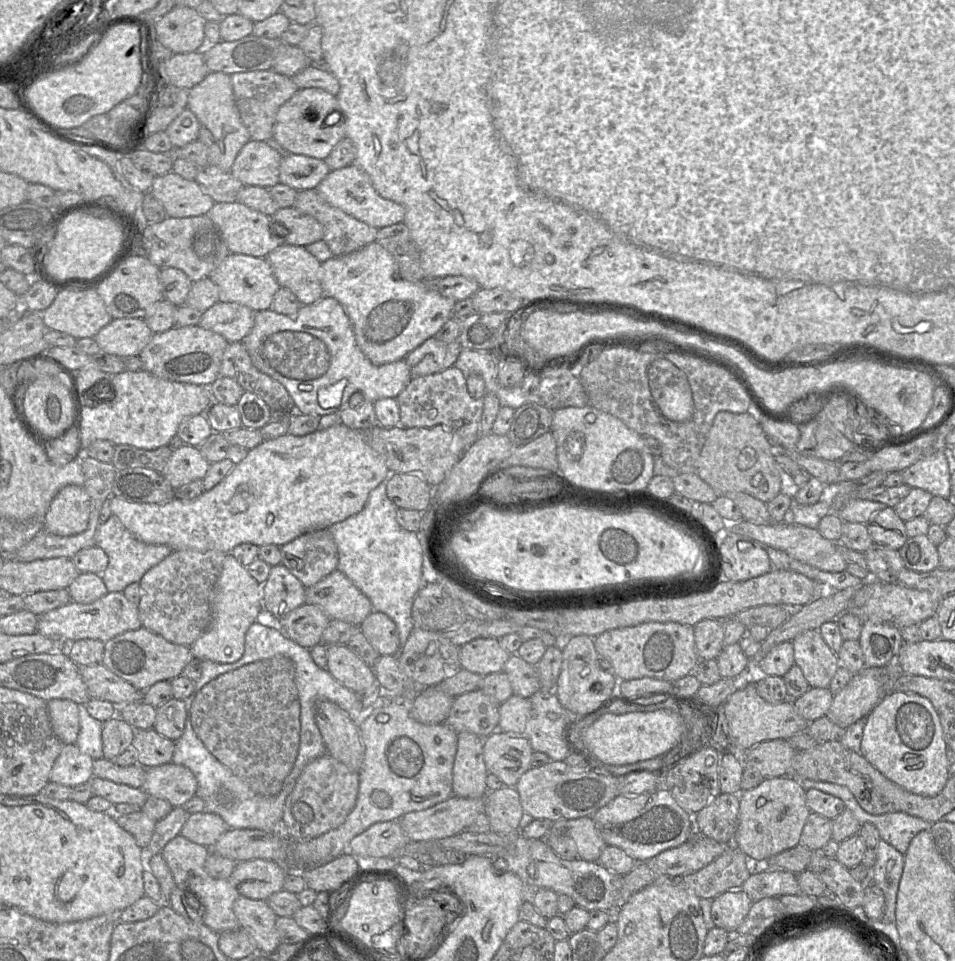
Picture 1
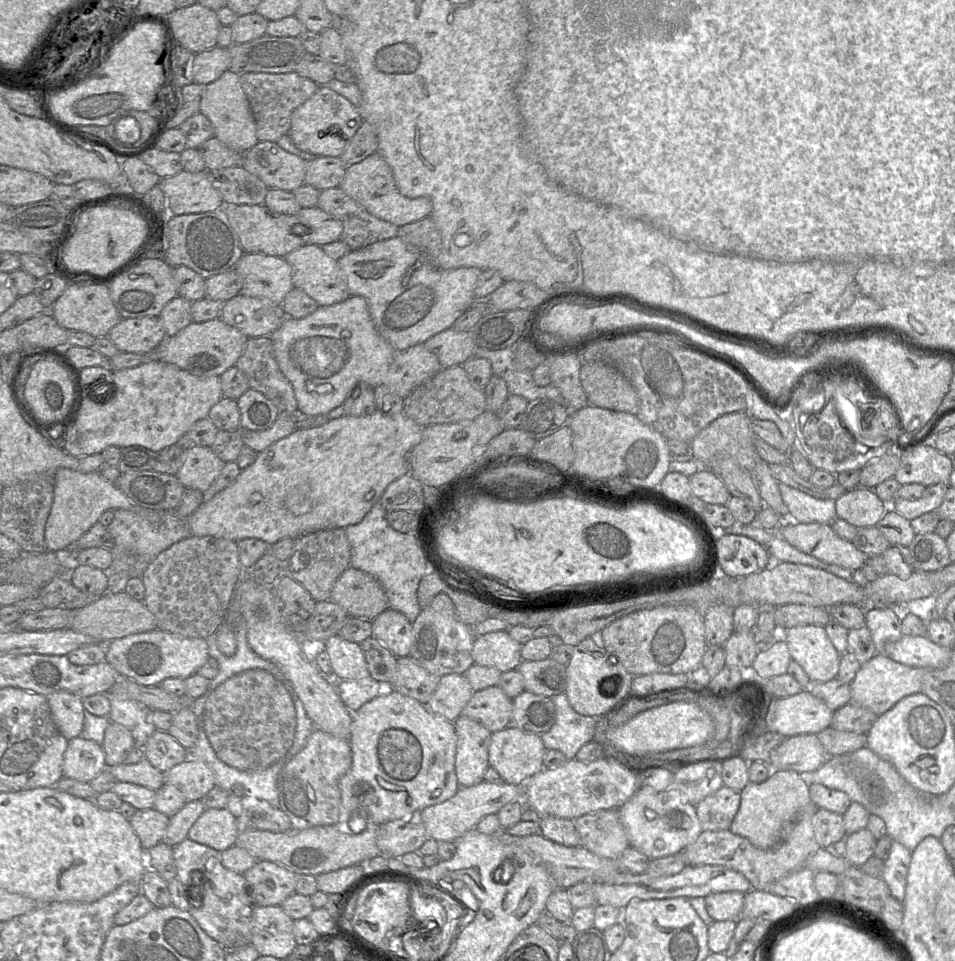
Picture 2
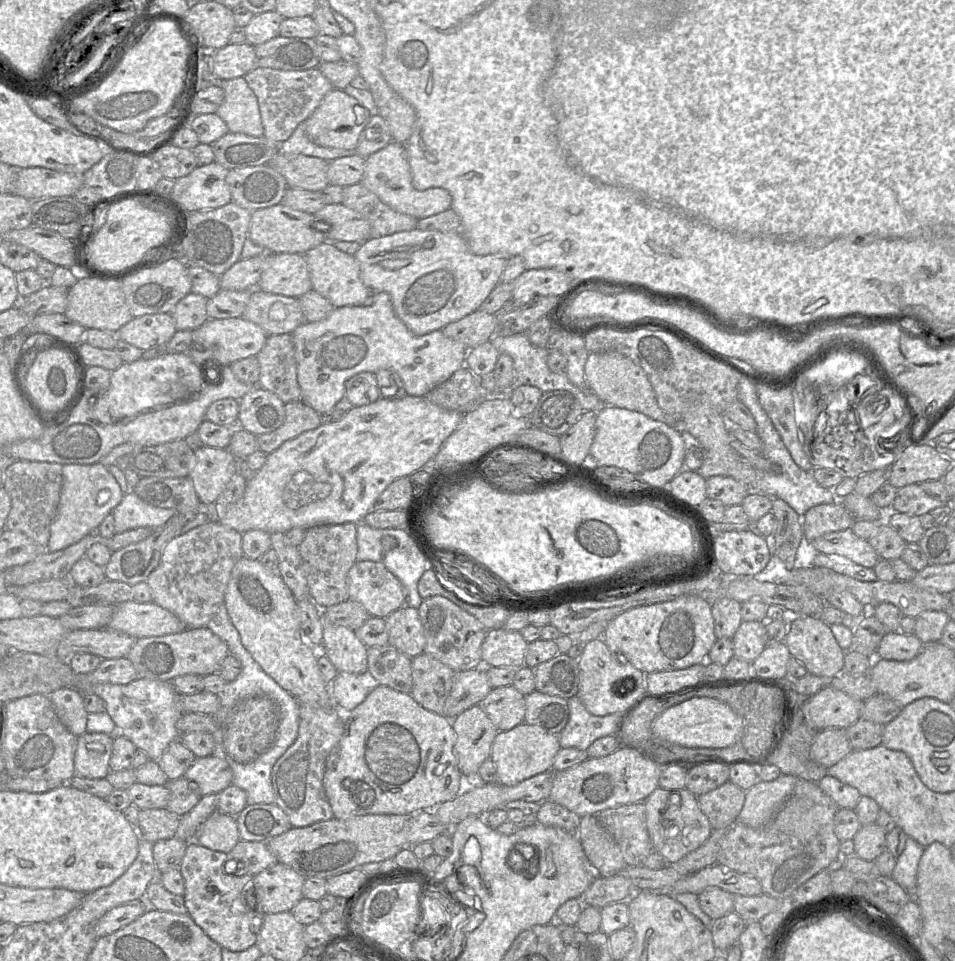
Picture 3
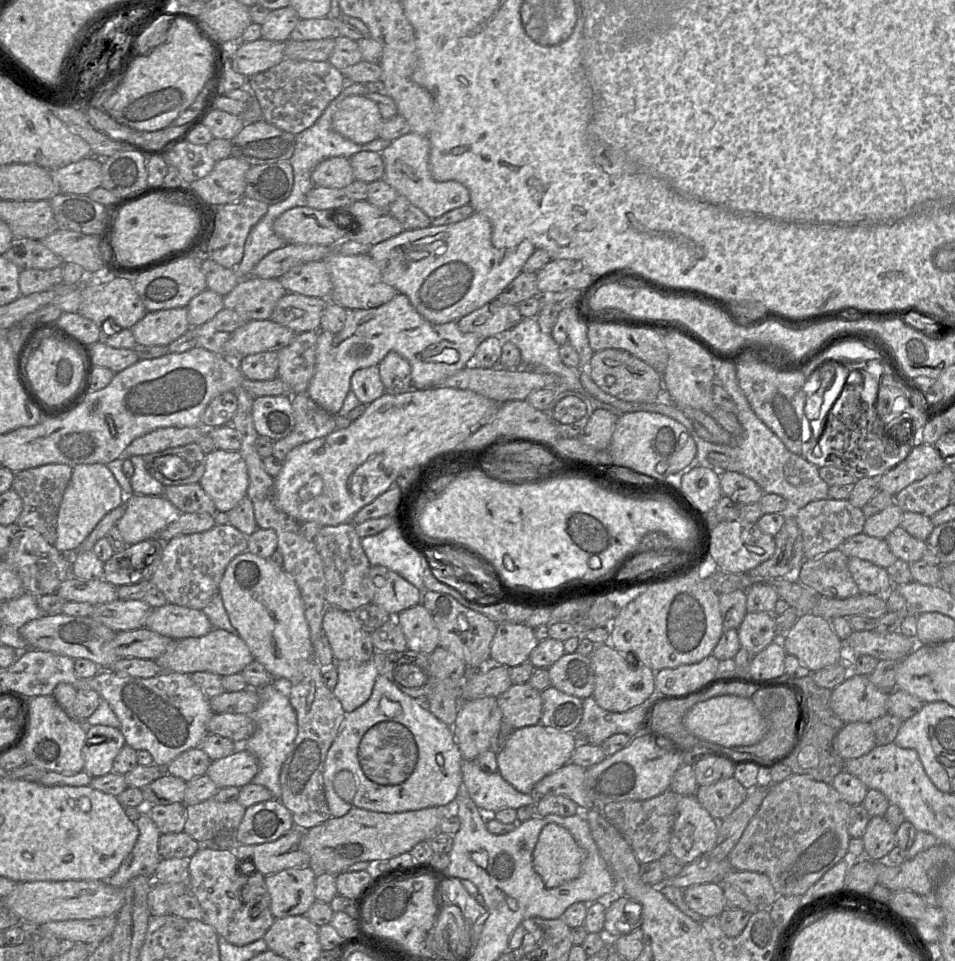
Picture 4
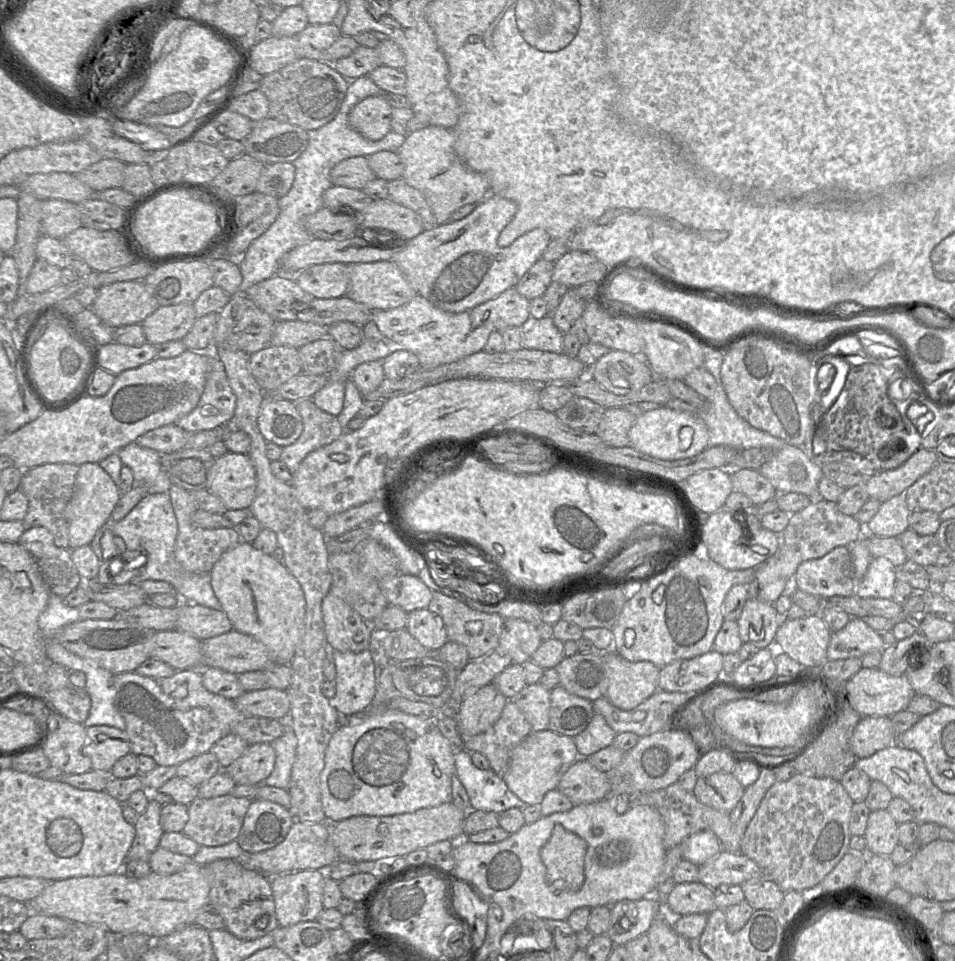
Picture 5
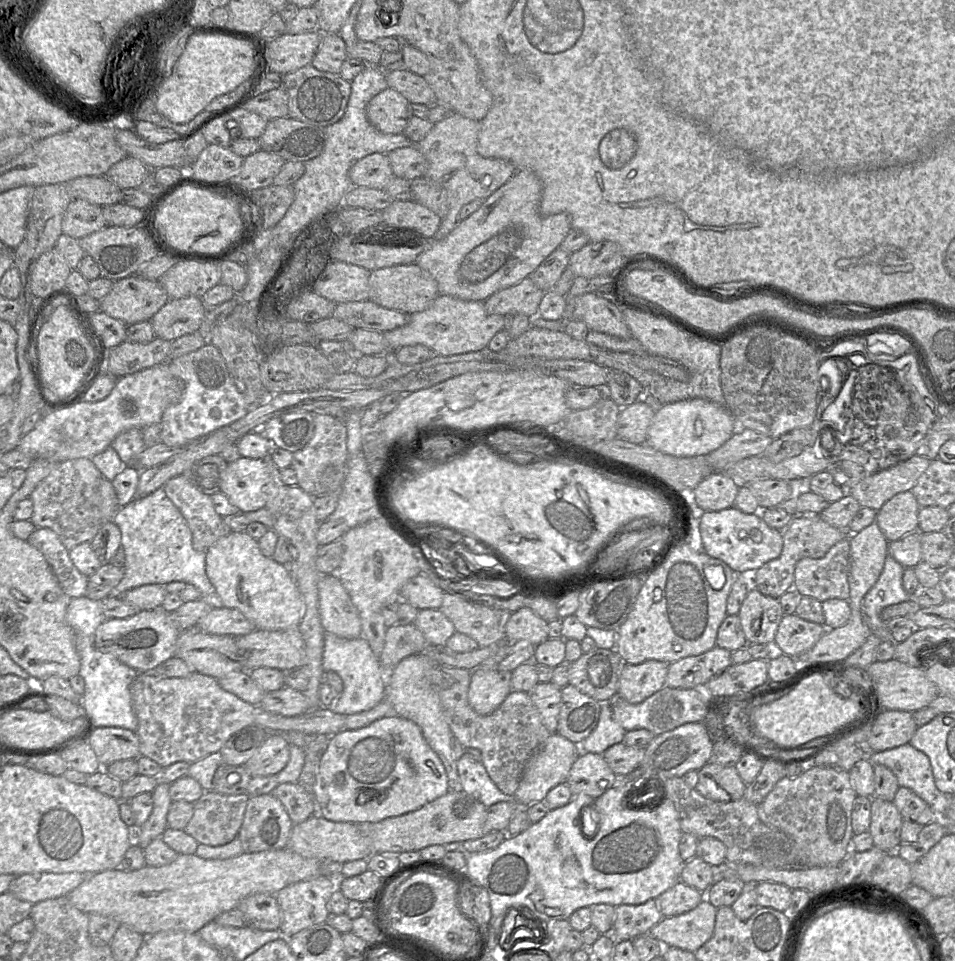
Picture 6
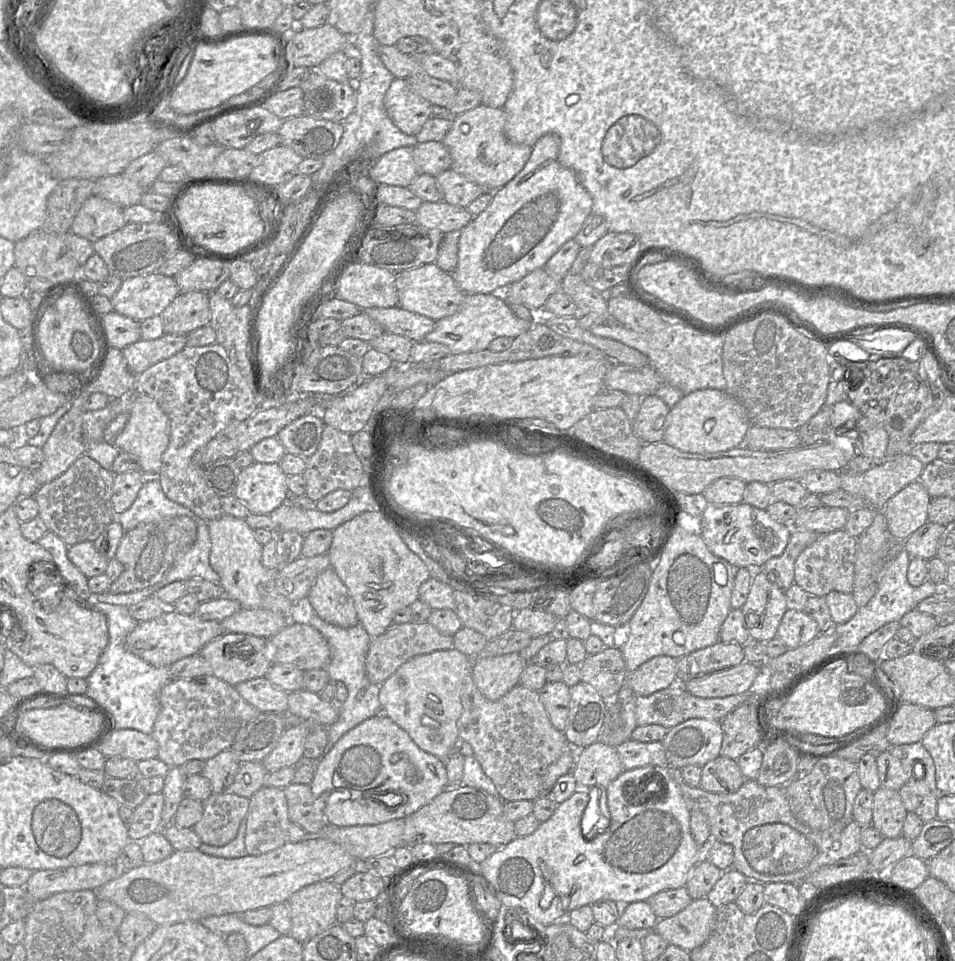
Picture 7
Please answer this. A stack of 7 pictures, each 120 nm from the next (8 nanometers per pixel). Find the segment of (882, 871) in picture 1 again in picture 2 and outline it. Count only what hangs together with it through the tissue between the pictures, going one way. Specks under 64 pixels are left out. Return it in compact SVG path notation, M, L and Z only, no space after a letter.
M893 841L889 856L884 861L884 870L881 876L888 886L891 896L901 903L905 896L911 853L912 852L902 844Z

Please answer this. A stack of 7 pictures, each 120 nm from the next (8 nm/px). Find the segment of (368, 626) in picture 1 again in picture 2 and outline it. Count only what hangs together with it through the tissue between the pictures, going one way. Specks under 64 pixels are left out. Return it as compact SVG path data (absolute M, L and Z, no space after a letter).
M387 609L371 622L373 638L398 658L410 655L413 623L404 614L394 609Z

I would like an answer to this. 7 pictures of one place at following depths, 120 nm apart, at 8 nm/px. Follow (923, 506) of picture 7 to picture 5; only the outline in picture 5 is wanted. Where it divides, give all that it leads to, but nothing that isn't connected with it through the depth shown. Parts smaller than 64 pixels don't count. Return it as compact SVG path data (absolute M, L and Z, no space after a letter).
M904 491L881 503L878 512L866 524L865 535L897 537L909 528L910 514Z

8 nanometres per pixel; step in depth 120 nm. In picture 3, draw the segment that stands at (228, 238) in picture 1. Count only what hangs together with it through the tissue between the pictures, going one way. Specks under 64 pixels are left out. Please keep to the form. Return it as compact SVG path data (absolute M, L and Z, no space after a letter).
M283 204L253 210L248 228L248 237L256 244L263 246L267 252L305 254L310 249L327 242L325 232L311 227L317 221L313 214L292 209Z

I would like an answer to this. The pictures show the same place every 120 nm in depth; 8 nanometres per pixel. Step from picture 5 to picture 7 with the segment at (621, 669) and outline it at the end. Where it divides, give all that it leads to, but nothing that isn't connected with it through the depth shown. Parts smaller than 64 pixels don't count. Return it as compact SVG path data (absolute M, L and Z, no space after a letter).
M655 656L632 672L627 672L626 685L636 696L648 696L676 684L676 663L670 656Z

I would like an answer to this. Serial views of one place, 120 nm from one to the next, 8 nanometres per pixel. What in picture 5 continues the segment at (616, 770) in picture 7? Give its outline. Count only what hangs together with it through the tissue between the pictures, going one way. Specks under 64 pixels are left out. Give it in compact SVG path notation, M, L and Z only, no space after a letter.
M579 757L564 773L557 789L575 805L593 803L611 795L605 772L593 766L586 757Z

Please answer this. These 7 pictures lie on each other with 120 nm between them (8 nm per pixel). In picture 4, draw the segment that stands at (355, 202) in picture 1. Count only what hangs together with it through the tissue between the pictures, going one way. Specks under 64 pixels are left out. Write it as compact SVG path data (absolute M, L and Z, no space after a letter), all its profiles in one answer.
M410 132L395 140L381 152L384 161L382 180L421 209L431 219L469 204L469 190L457 181L439 182L433 179L429 168L430 143L427 136Z

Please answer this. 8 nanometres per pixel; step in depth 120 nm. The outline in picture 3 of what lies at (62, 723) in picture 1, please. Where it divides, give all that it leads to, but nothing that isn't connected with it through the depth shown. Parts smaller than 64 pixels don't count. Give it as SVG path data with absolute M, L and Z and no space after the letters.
M60 688L50 694L55 712L73 735L80 737L86 733L87 715L84 709L83 694L74 688Z

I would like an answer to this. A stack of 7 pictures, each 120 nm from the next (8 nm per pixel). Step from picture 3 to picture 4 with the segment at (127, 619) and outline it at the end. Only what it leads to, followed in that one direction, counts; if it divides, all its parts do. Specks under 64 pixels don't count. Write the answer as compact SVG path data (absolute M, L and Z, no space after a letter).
M169 603L153 608L143 628L172 639L201 637L214 629L203 610Z

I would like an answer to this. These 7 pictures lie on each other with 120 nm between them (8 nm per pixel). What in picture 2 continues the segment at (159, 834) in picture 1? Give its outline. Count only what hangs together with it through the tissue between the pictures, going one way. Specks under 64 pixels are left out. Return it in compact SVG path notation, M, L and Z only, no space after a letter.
M200 800L187 802L182 809L170 817L166 833L161 842L171 847L182 842L187 838L189 829L205 809Z

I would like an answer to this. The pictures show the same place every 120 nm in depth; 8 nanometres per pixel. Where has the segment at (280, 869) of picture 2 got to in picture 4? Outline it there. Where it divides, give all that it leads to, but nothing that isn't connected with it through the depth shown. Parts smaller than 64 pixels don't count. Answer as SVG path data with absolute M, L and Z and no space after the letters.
M310 866L281 870L265 876L271 899L271 913L276 918L304 915L316 902L317 873Z

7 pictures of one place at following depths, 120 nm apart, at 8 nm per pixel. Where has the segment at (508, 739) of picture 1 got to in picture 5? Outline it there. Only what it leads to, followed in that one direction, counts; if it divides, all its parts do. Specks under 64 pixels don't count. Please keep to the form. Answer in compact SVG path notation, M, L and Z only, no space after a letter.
M550 729L532 731L512 750L503 780L527 805L540 804L548 791L558 787L564 773L579 757L573 737Z

